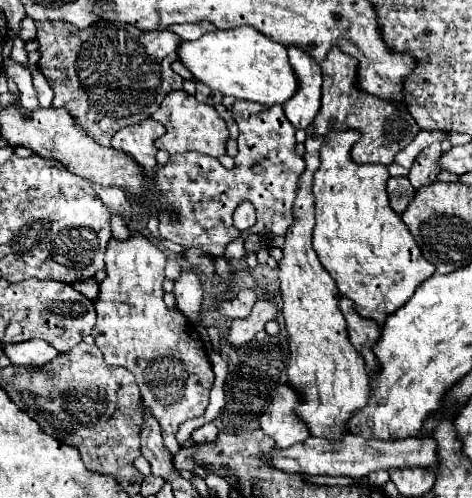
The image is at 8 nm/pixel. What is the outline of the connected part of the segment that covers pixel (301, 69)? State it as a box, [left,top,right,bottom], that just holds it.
[283,49,321,129]

